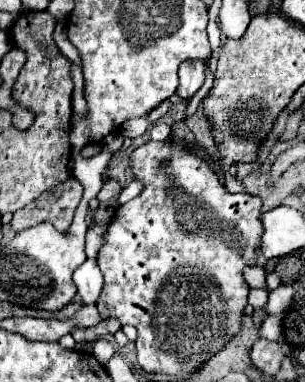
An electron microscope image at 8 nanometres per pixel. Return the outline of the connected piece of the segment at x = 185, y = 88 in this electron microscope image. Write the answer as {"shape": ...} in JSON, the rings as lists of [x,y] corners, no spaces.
{"shape":[[[187,61],[179,67],[179,87],[177,87],[177,95],[183,99],[193,97],[199,87],[205,81],[205,65],[203,61]]]}

